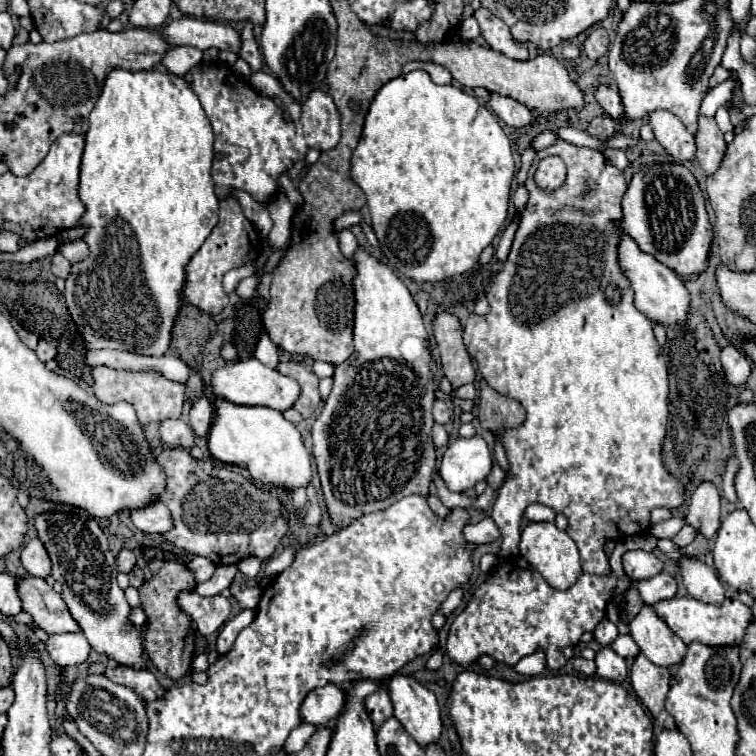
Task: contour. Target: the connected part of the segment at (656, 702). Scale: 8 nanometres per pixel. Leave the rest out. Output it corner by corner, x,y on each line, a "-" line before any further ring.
640,653
630,667
630,683
632,683
632,689
636,691
636,695
640,697
640,701
652,713
654,721
662,729
668,729
668,731
676,729
674,719
664,709
664,699
666,699
666,693
670,689
668,669
654,665
650,659
646,659

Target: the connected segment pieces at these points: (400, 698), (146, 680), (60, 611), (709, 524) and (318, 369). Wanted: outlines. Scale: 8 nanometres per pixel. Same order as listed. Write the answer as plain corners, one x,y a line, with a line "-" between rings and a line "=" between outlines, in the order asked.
398,673
390,677
388,693
394,705
394,717
418,745
430,745
440,739
440,707
432,691
420,685
412,675
=
116,665
116,667
106,667
104,675
116,685
124,685
124,687
134,689
144,701
154,701
154,697
158,697
160,683
152,671
138,671
132,667
=
18,577
16,581
22,609
32,615
34,623
46,633
72,633
80,631
78,623
70,617
66,603
44,579
=
702,483
694,491
686,515
686,525
694,527
708,541
716,537
720,527
720,495
712,483
=
315,361
312,368
319,379
332,377
335,370
334,365
323,361

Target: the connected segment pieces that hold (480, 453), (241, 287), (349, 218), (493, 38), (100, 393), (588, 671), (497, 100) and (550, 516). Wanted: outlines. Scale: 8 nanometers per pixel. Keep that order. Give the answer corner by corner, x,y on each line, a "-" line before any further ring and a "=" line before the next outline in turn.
480,435
456,439
442,455
440,477
452,491
472,489
492,471
492,453
=
252,275
252,277
242,279
242,281
238,283
236,293
238,293
242,299
252,299
252,295
254,295
254,291
256,291
256,285
258,285
258,277
=
348,211
334,222
334,229
336,231
347,229
350,226
359,225
360,221
361,218
358,212
=
482,7
478,11
474,11
474,17
480,25
482,37
486,39
486,43
492,49
504,53
510,59
518,59
518,61
528,61
530,59
528,49
524,45
518,45
518,41
512,37
508,25
502,19
494,17
488,9
482,9
=
92,367
94,377
94,395
98,401
106,405
114,405
120,401
126,401
134,405
140,425
146,425
150,421
162,421
162,419
178,419
182,413
186,389
184,383
170,381
158,371
118,371
110,367
=
574,657
572,665
574,665
574,671
576,671
576,673
586,675
586,677
592,677
594,671
596,671
594,661
586,661
586,659
582,659
582,657
=
492,93
488,105
508,127
526,127
532,121
530,109
510,97
502,97
502,95
=
538,503
528,505
528,509
526,509
524,515
530,521
550,521
550,523
554,523
554,519
556,519
556,511
554,509
550,509
546,505
538,505

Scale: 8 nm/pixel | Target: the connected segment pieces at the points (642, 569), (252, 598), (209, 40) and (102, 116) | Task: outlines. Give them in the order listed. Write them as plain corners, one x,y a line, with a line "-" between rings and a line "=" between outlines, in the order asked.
626,551
622,557
622,565
624,565
626,575
634,581
650,579
664,569
662,561
656,555
646,553
646,551
=
250,587
250,589
238,591
234,597
236,597
236,601
242,605
242,609
256,609
258,599
260,599
260,593
262,593
260,587
=
182,17
170,21
168,25
162,27
162,37
166,43
174,47
190,45
200,51
216,47
238,53
240,45
240,33
236,29
216,21
202,21
194,17
=
114,69
104,81
104,89
100,99
96,101
92,113
90,113
90,129
86,133
86,147
84,147
84,157
82,157
82,167
80,167
80,201
84,203
86,211
82,219
76,225
82,225
86,229
82,241
88,245
90,253
86,259
78,261
72,265
70,275
66,277
66,307
68,313
78,329
78,333
84,339
86,349
124,349
130,353
138,355
152,355
152,357
162,357
170,353
170,343
172,343
172,329
176,323
176,317
184,305
182,289
186,285
186,267
192,259
192,255
202,247
214,225
218,223
218,199
214,195
214,183
210,177
212,169
212,159
214,159
214,133
208,117
204,115
204,109
182,77
176,77
166,71
124,71
124,69

